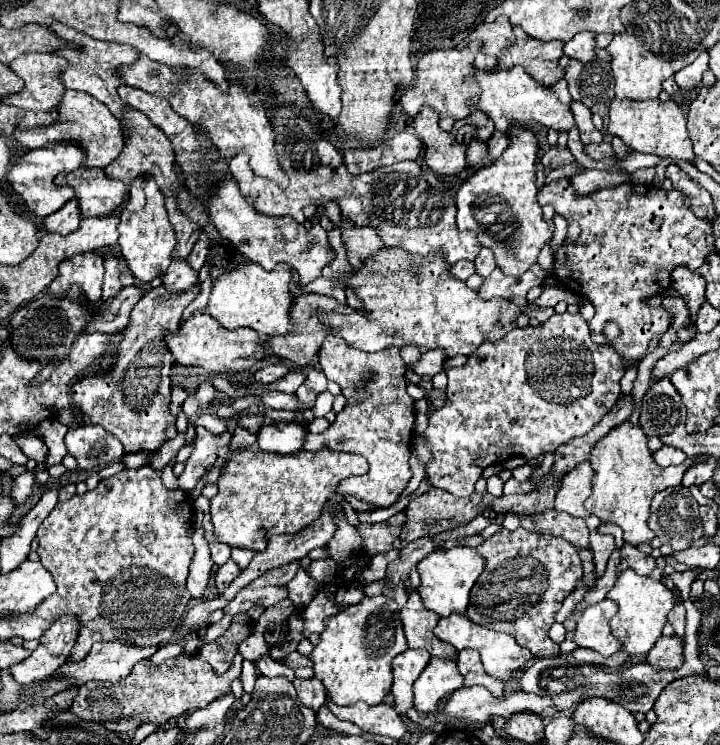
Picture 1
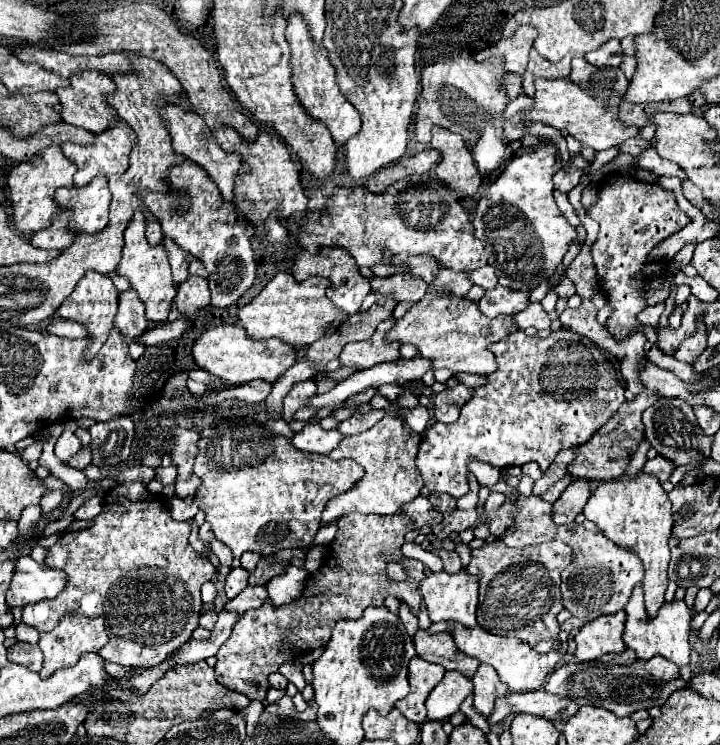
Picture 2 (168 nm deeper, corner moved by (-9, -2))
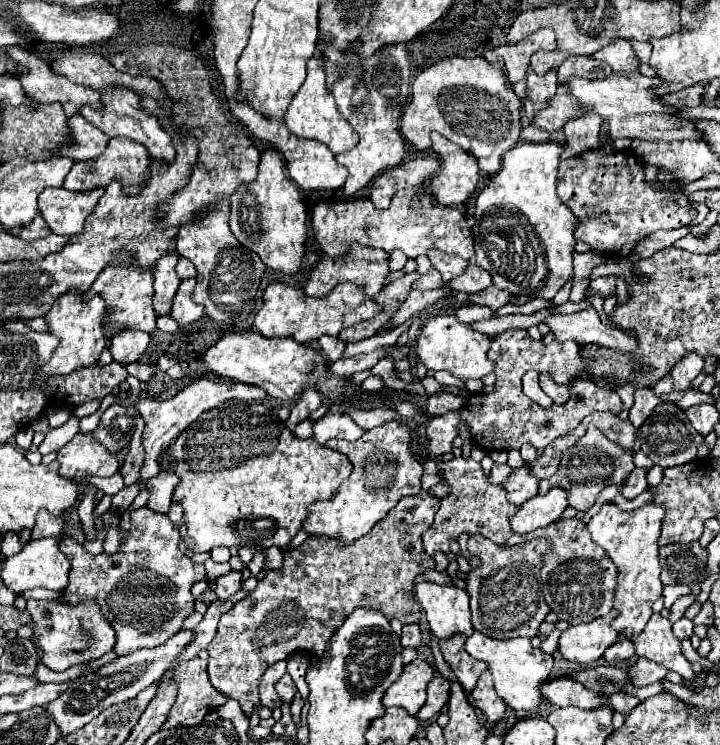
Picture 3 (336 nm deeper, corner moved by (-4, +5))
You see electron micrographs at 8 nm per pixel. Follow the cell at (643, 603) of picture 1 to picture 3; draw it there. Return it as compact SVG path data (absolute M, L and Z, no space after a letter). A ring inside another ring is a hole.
M654 613L646 625L646 629L638 635L624 633L636 647L636 655L644 657L648 661L654 661L668 671L678 673L684 681L690 681L688 687L692 687L692 681L696 679L690 663L680 651L680 641L672 633L672 623L664 619L660 613Z

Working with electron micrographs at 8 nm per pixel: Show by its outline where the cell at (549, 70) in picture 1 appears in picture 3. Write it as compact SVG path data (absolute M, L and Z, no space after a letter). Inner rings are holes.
M528 69L528 97L524 101L524 111L528 119L534 121L536 113L542 111L556 93L558 93L558 81L554 69L546 73L546 77L538 77L532 73L532 69Z

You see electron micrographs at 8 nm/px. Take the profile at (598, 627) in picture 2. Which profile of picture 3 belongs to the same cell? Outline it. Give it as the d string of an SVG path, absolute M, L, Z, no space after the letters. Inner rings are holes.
M614 611L598 617L598 621L568 627L560 635L558 653L570 663L578 663L582 667L594 665L604 655L606 647L610 647L618 639L618 633L610 627L612 619Z

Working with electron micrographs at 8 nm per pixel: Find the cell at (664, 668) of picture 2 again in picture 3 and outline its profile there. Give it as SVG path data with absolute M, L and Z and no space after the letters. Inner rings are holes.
M638 659L628 667L628 679L634 683L636 689L658 683L664 679L664 675L666 675L666 669L662 669L662 665L654 665L652 661L646 661L646 659Z

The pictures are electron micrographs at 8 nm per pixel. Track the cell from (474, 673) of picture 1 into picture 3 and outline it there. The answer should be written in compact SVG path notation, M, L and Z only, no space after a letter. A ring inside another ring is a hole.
M484 671L482 679L478 679L478 685L474 689L472 699L474 699L474 705L486 715L488 725L498 725L504 719L506 703L502 703L502 699L496 695L494 681L492 681L492 675L488 671Z

